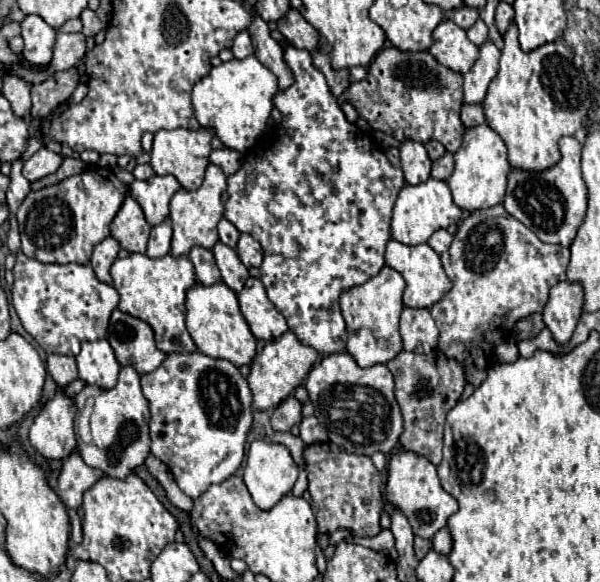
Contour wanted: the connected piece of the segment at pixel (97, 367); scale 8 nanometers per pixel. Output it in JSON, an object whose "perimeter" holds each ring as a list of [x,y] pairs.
{"perimeter":[[[106,338],[94,342],[82,342],[82,350],[76,356],[78,376],[102,388],[114,388],[120,372],[120,364],[114,356],[114,350]]]}

